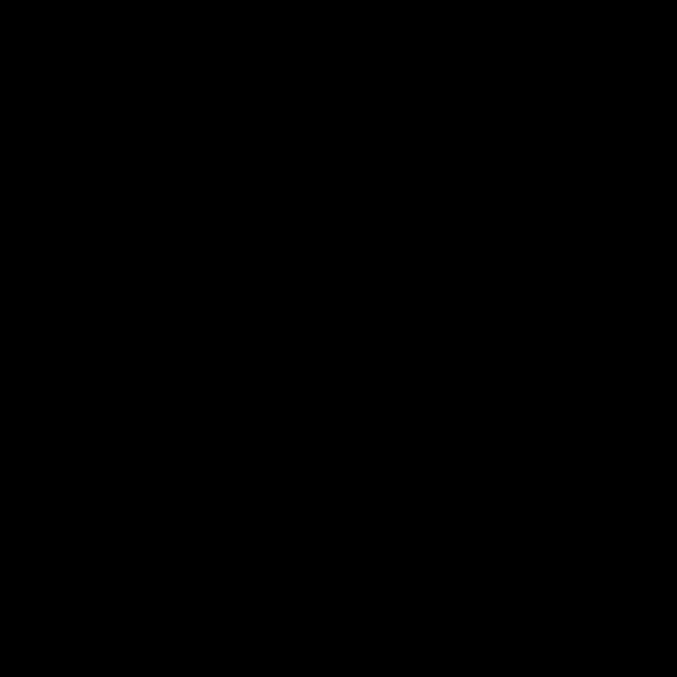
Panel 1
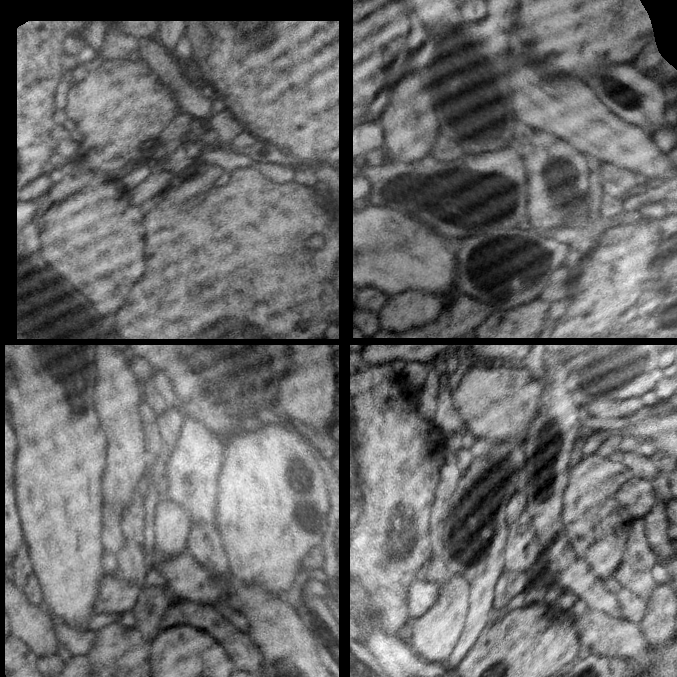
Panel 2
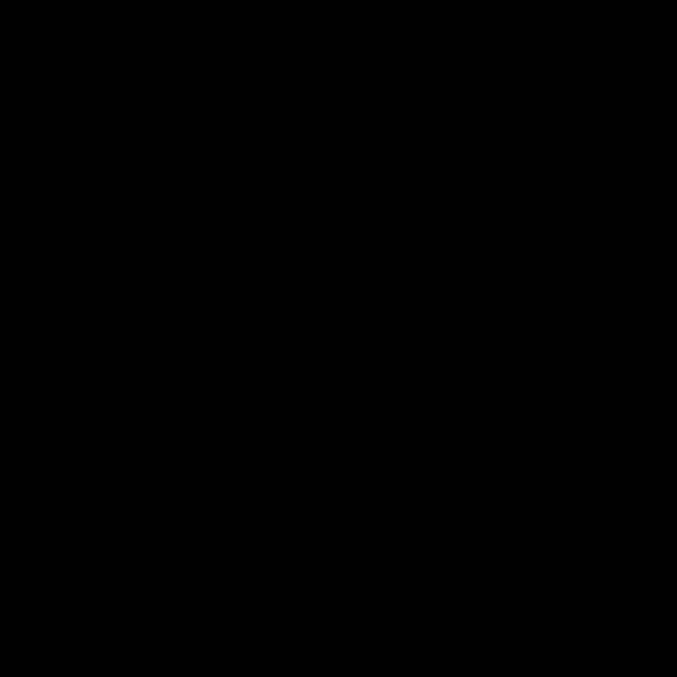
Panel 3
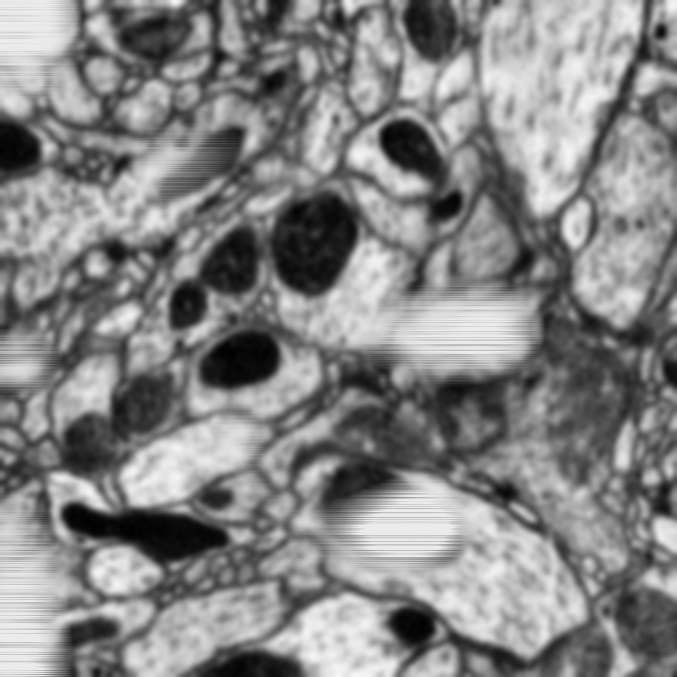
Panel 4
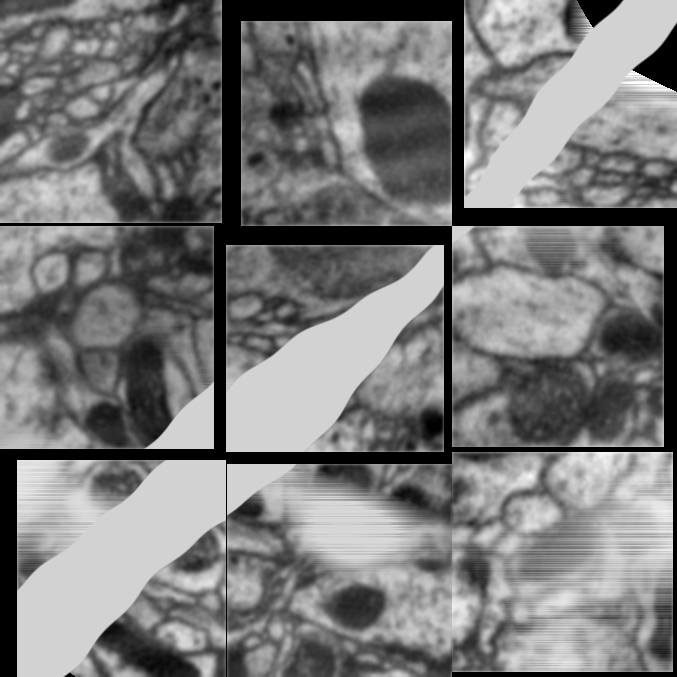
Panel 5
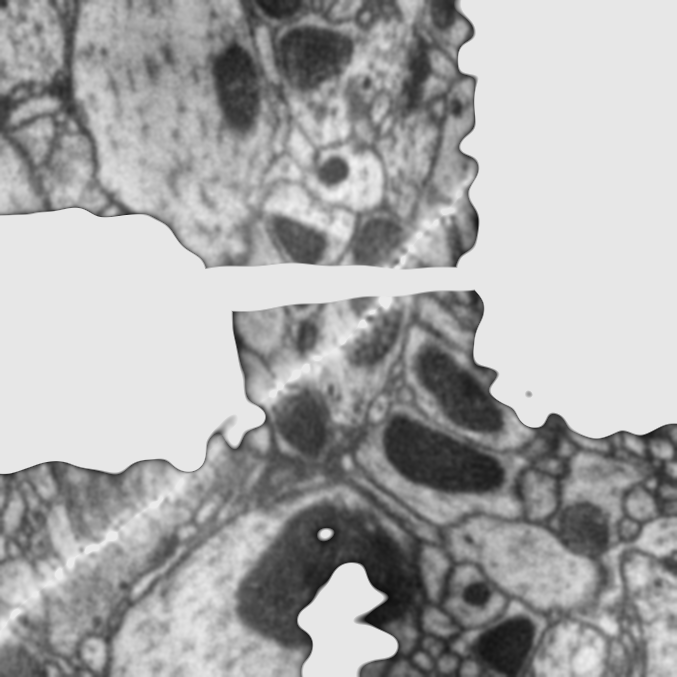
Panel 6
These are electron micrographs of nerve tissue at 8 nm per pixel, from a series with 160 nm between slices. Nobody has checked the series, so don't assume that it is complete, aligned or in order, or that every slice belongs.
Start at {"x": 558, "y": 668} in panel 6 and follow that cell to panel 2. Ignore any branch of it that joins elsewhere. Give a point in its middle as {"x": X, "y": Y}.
{"x": 187, "y": 665}

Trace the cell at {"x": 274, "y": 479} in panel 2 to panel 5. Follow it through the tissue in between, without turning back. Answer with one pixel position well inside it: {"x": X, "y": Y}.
{"x": 507, "y": 308}

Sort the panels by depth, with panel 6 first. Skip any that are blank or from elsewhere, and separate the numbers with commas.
6, 4, 5, 2

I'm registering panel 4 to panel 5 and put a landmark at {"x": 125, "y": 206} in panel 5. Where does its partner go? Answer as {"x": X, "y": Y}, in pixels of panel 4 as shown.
{"x": 564, "y": 323}

